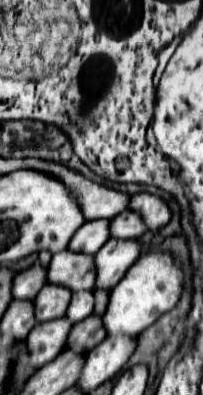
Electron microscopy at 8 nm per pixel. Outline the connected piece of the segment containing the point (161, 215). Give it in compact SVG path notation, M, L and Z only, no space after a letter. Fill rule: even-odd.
M137 193L131 197L129 209L139 211L145 219L147 229L151 229L151 231L155 231L155 229L159 229L171 221L171 209L169 209L167 201L163 201L159 195Z

